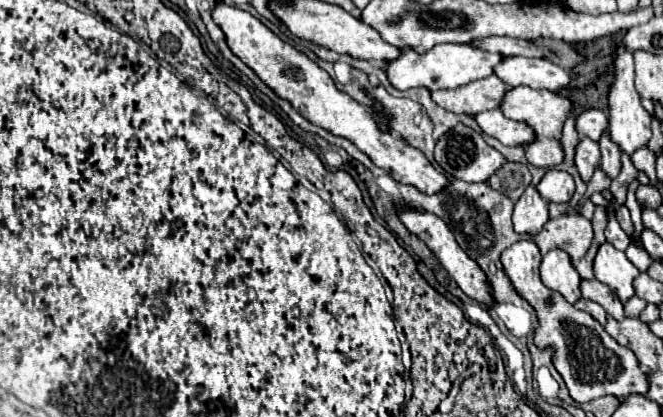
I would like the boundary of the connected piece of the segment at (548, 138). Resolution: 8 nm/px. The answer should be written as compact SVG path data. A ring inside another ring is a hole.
M517 86L517 88L509 90L501 104L501 110L507 118L527 122L535 130L537 138L535 138L535 142L525 146L525 154L527 154L527 160L539 168L557 166L563 162L565 152L561 150L561 130L563 130L565 118L571 114L571 108L573 108L573 102L569 98L553 94L549 90L535 90L535 88L527 88L527 86Z

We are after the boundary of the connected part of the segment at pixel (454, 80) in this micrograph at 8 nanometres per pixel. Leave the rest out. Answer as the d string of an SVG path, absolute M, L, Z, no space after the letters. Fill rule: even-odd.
M441 44L429 50L427 54L417 54L415 50L407 50L397 60L387 62L385 72L389 76L389 82L397 90L409 90L409 88L419 88L419 86L427 90L447 90L447 88L459 88L469 82L491 76L495 66L501 60L503 60L501 54L477 50L469 44Z

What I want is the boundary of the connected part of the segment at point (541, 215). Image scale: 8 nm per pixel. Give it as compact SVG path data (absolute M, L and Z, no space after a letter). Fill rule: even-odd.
M529 186L523 196L515 202L513 210L513 228L519 234L535 234L539 232L549 220L547 200L541 198L535 186Z

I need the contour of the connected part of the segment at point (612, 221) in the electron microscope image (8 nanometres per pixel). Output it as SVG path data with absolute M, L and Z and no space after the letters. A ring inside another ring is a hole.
M615 208L611 210L609 214L609 224L607 224L607 230L605 230L605 236L607 236L607 242L613 244L617 250L627 250L629 246L629 236L621 230L617 218L615 218Z

